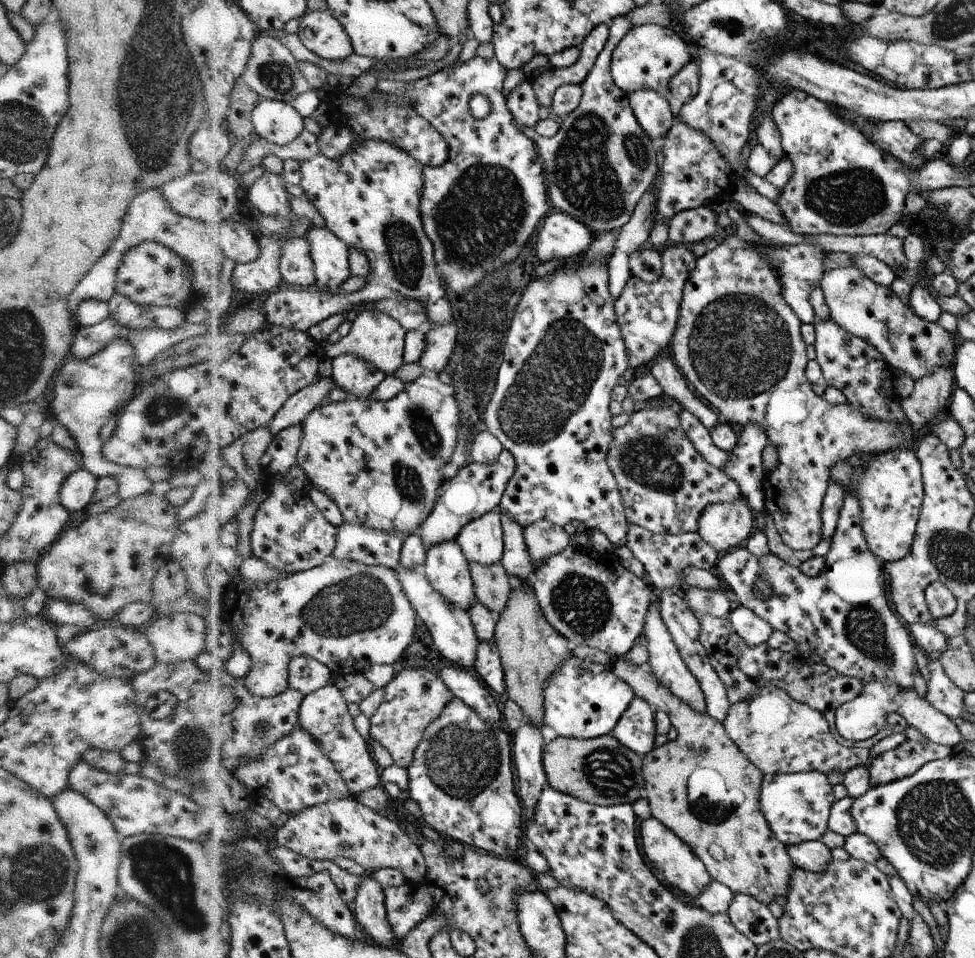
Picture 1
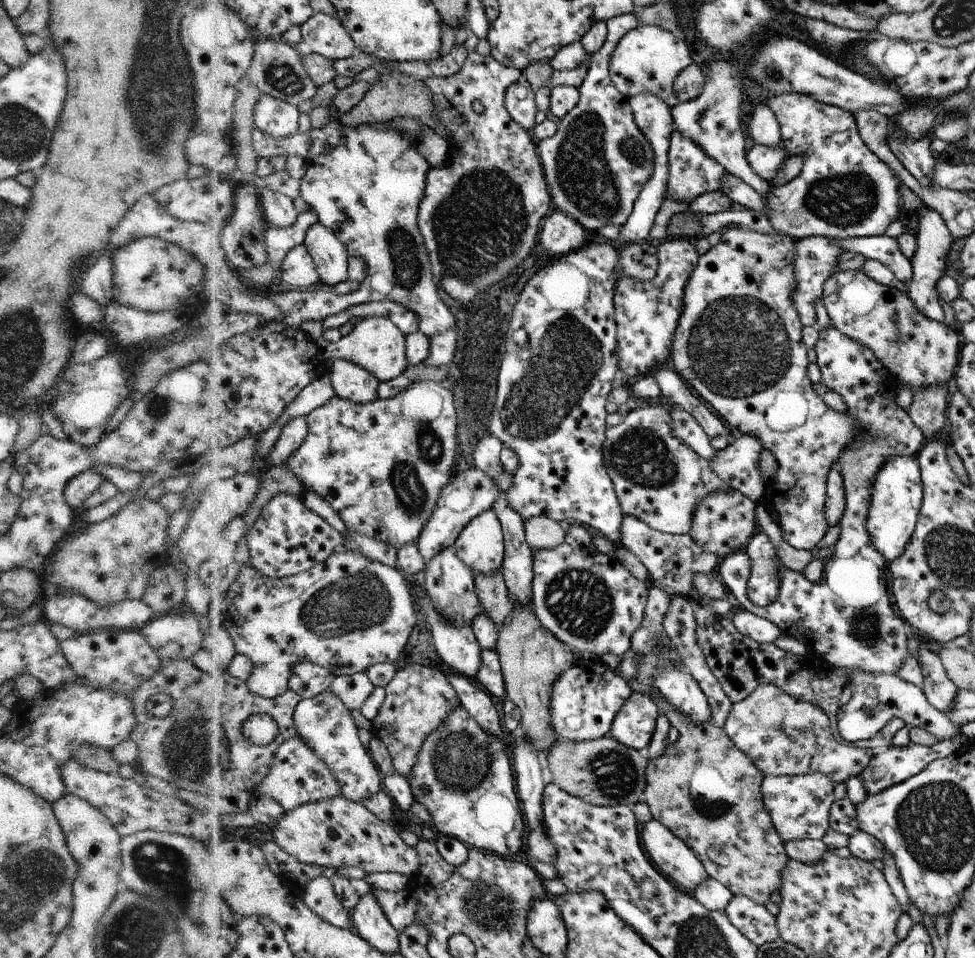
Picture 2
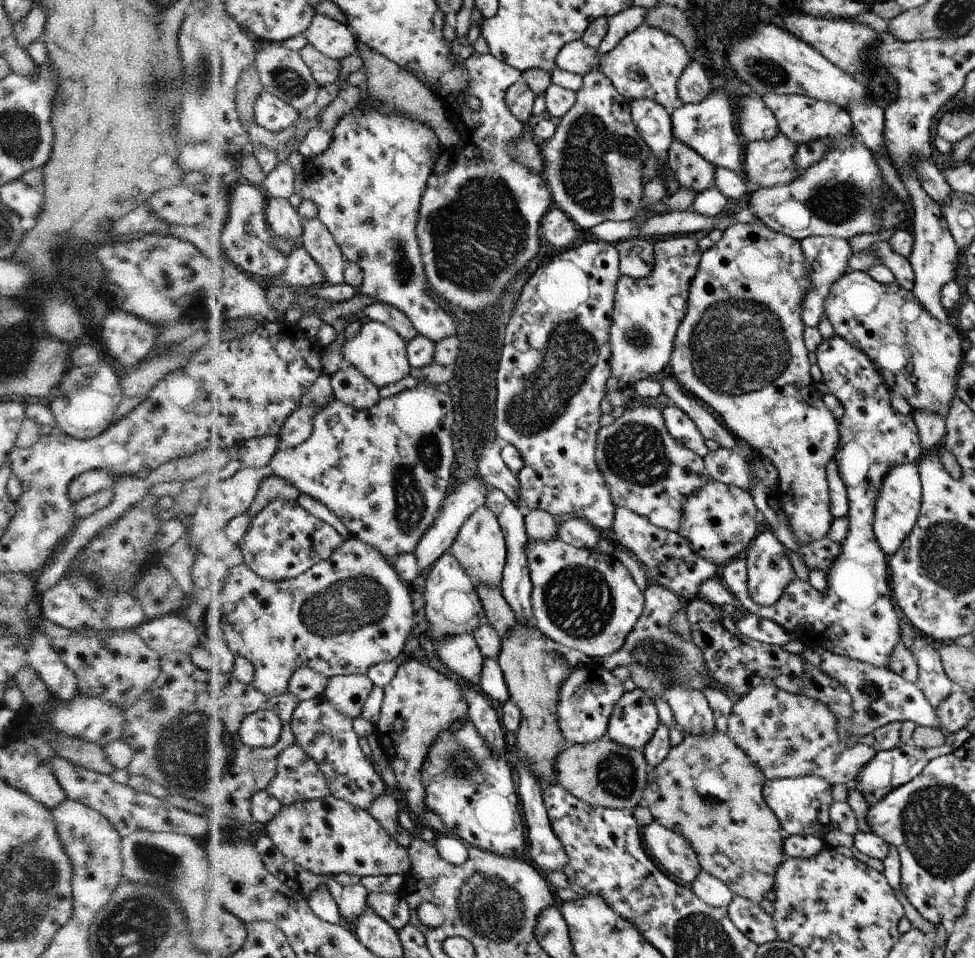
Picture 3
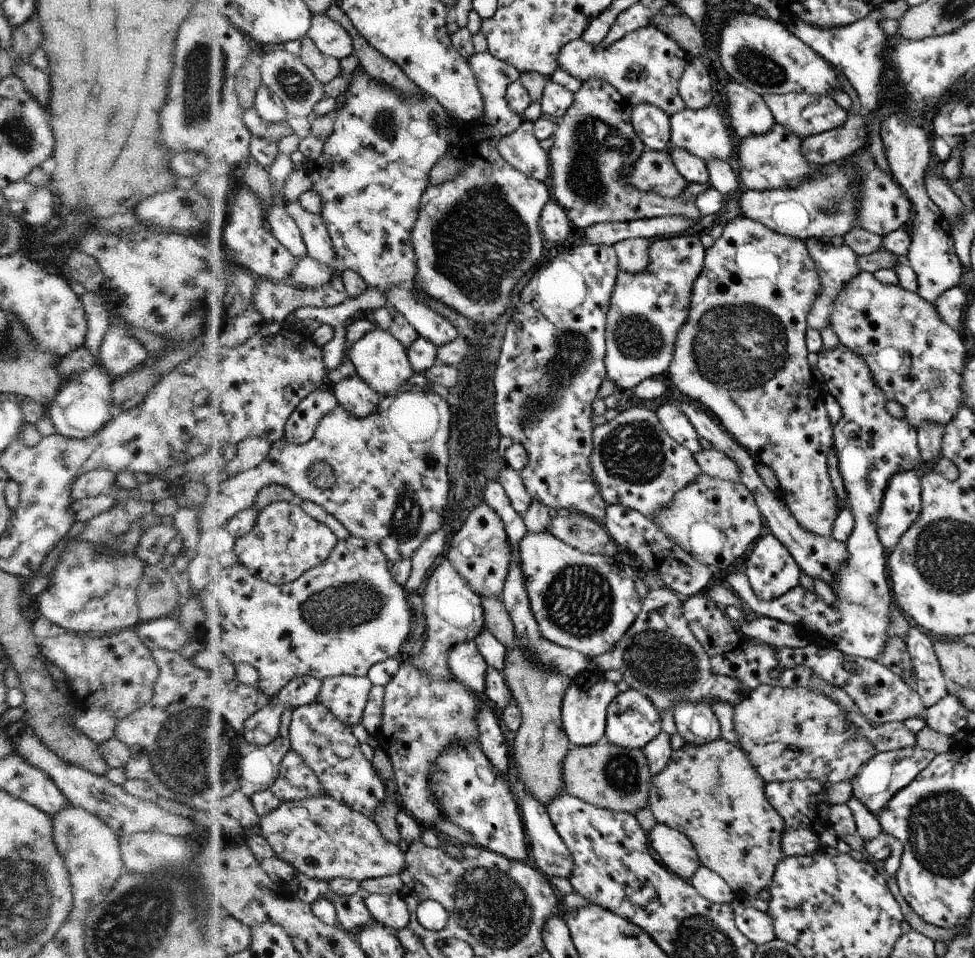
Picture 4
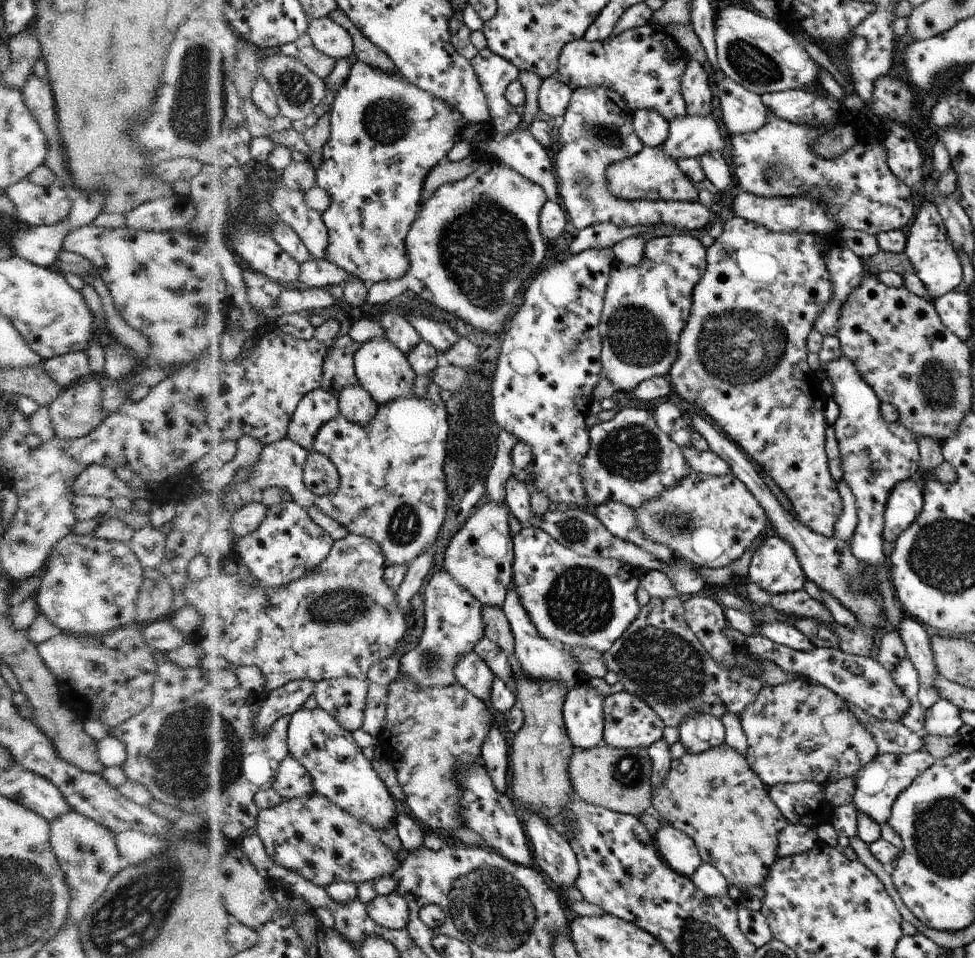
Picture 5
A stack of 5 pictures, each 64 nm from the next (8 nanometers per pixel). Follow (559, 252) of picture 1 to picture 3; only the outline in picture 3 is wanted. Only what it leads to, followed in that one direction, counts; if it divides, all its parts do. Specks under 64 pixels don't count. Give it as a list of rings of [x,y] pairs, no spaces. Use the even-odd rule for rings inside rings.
[[[557,208],[544,217],[542,238],[551,251],[557,253],[570,248],[570,244],[576,240],[574,224],[572,219],[564,216],[564,211]]]

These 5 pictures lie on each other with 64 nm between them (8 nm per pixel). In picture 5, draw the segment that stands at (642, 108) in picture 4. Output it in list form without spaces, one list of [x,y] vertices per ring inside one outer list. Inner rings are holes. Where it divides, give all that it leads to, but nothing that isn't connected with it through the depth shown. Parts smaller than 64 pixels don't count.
[[[636,110],[633,127],[644,146],[659,147],[669,137],[669,122],[656,111]]]

